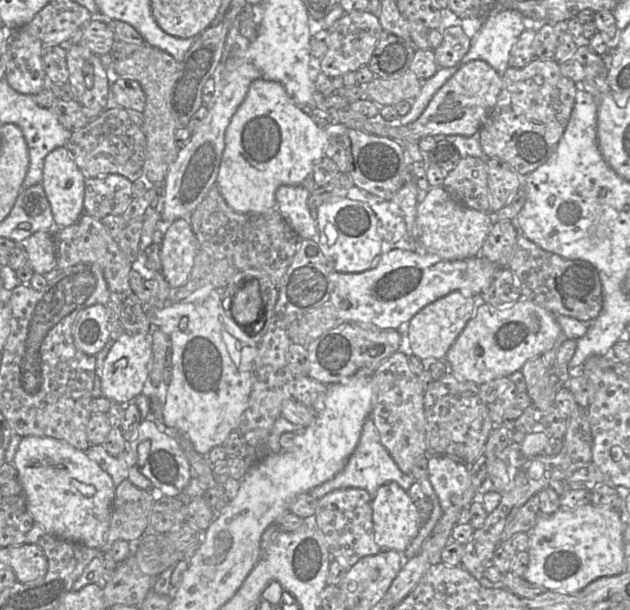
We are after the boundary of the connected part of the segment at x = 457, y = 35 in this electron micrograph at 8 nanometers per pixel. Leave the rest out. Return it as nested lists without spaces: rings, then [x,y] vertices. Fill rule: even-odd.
[[[459,25],[447,27],[443,33],[440,46],[435,49],[435,60],[439,68],[449,68],[457,65],[471,46],[471,39]]]

